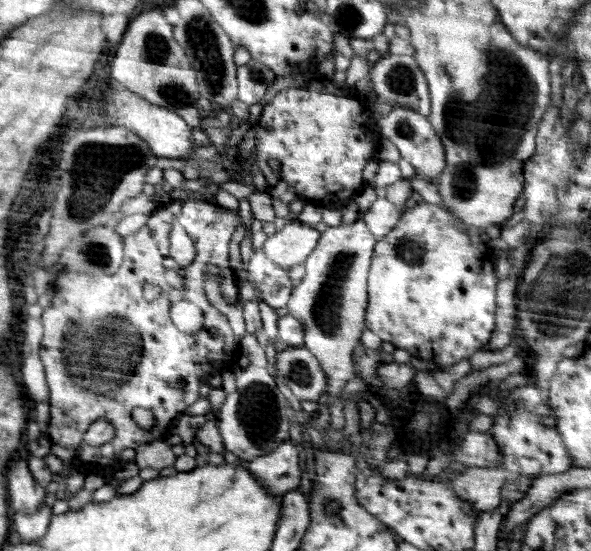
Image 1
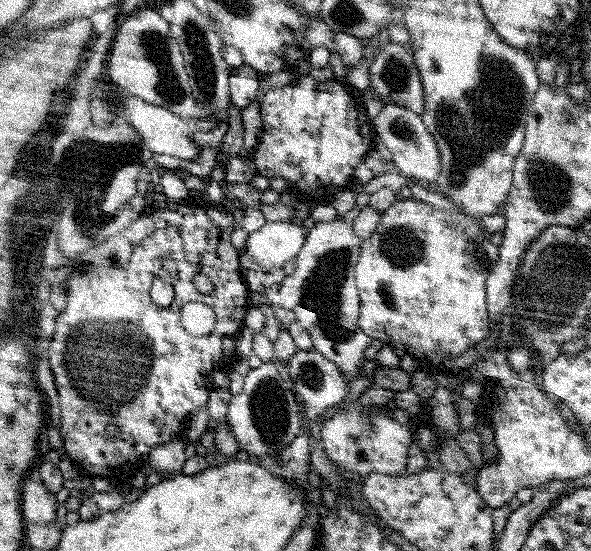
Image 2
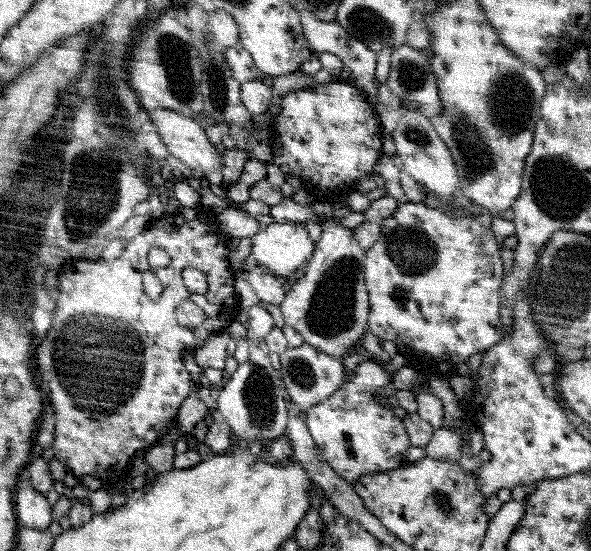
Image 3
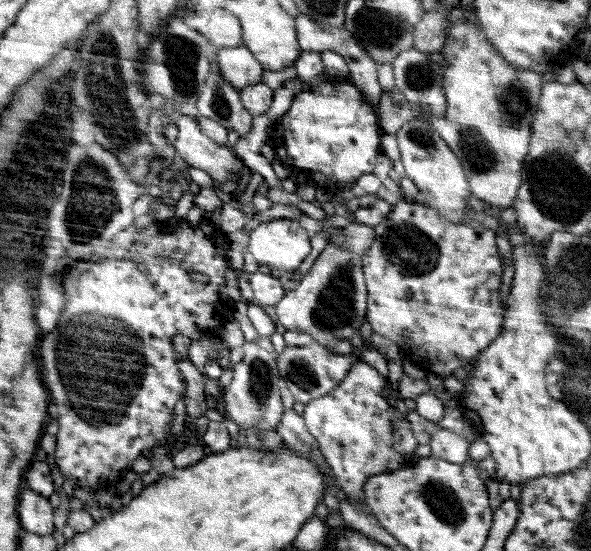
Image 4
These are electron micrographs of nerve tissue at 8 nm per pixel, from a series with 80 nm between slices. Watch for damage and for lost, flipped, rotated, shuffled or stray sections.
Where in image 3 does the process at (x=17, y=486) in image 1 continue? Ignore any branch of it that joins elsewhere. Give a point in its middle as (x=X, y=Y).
(x=35, y=512)

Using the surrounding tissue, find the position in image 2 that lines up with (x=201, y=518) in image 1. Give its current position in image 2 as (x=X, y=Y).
(x=211, y=522)

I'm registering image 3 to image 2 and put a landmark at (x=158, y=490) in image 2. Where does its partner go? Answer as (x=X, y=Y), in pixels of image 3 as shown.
(x=148, y=486)

